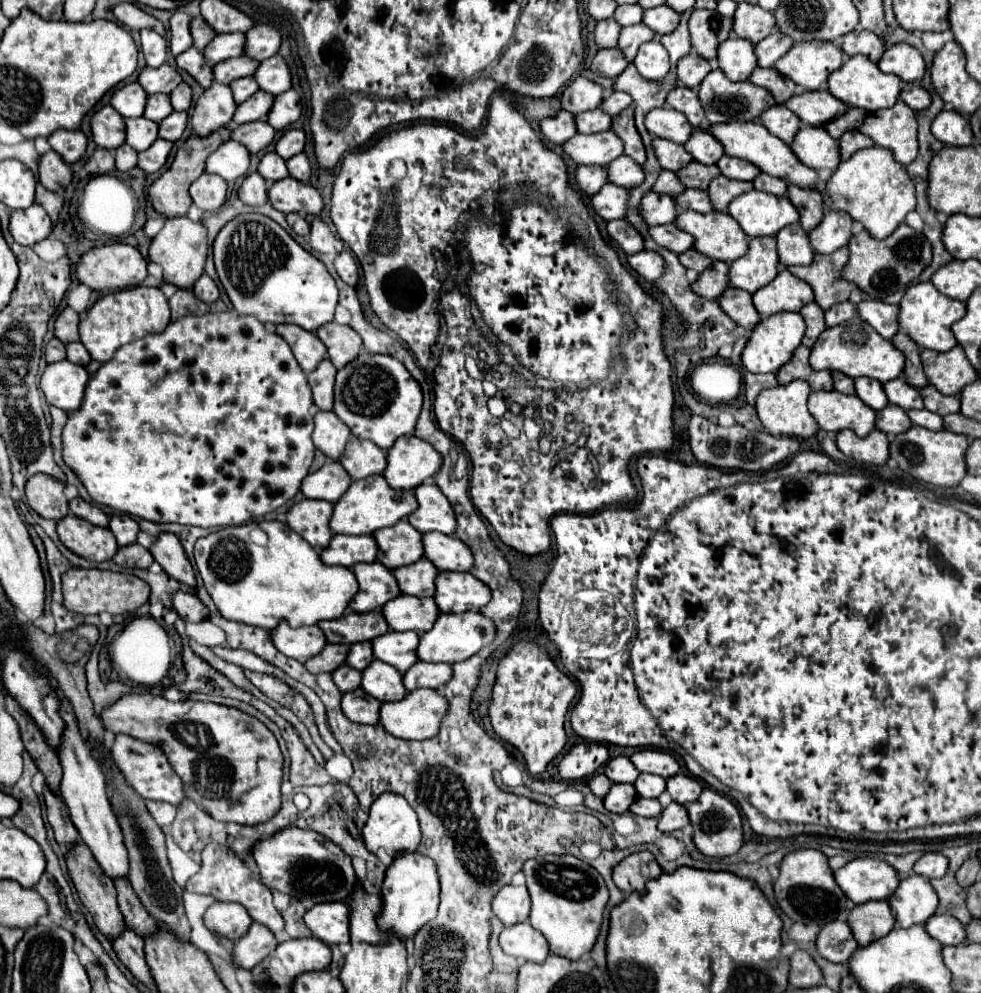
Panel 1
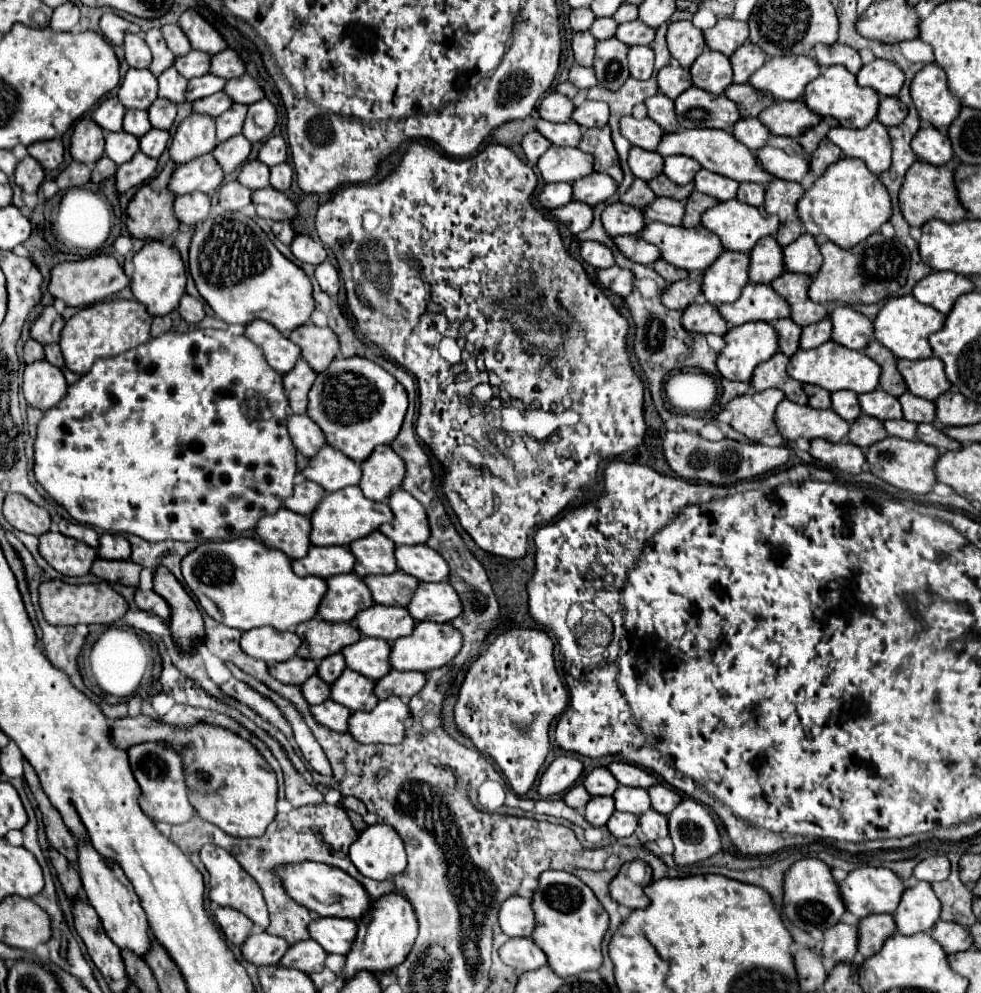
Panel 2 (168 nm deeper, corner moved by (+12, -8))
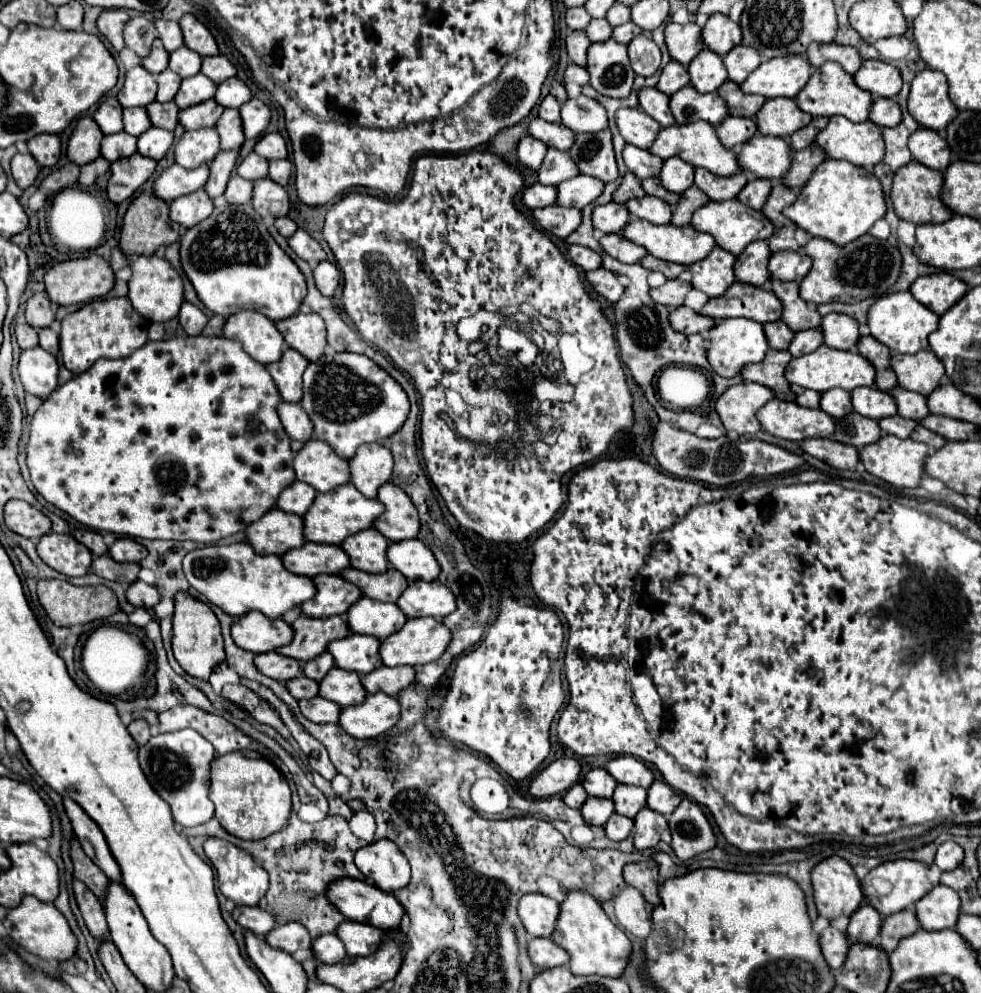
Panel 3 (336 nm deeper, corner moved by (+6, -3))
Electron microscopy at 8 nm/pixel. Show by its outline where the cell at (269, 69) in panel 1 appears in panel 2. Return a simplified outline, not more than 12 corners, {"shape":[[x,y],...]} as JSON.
{"shape":[[249,75],[227,81],[223,91],[233,103],[251,105],[263,97]]}

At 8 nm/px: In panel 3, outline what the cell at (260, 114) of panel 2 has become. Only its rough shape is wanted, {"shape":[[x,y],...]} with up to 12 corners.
{"shape":[[257,98],[239,108],[245,138],[259,138],[271,122]]}

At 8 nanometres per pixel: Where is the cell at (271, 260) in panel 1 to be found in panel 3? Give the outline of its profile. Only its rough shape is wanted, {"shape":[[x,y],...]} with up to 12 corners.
{"shape":[[251,204],[181,238],[203,304],[279,322],[307,296]]}

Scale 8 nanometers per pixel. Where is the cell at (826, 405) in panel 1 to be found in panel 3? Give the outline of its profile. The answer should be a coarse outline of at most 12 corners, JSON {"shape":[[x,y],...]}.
{"shape":[[779,398],[757,414],[765,432],[831,438],[835,418]]}

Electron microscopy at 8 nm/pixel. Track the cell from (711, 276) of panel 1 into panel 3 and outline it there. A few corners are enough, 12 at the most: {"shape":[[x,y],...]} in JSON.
{"shape":[[667,280],[651,296],[669,308],[683,306],[693,286],[683,280]]}

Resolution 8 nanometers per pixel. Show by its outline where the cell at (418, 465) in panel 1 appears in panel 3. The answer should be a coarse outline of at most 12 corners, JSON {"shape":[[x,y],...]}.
{"shape":[[363,444],[349,460],[351,484],[365,498],[391,480],[393,454]]}

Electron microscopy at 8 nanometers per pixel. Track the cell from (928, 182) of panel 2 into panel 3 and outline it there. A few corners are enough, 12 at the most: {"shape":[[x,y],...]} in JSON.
{"shape":[[917,160],[893,178],[897,216],[913,224],[949,220],[943,172]]}

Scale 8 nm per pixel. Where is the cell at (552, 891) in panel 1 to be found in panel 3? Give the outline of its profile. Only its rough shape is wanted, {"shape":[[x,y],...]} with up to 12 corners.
{"shape":[[585,890],[559,904],[551,940],[575,976],[621,976],[629,938]]}

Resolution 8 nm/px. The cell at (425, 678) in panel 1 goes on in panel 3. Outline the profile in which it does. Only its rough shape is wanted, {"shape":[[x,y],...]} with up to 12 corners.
{"shape":[[381,666],[361,682],[395,696],[415,682],[413,666]]}

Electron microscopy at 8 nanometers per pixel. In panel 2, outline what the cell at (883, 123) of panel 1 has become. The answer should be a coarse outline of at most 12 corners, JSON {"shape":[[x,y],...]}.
{"shape":[[877,119],[833,127],[827,139],[875,175],[891,165],[891,139]]}

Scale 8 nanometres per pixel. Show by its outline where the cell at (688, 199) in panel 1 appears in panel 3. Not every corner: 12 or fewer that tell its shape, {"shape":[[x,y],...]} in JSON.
{"shape":[[653,196],[629,200],[631,216],[669,224],[673,208]]}

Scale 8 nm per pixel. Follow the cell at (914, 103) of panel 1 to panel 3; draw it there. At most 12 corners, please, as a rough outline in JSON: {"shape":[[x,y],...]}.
{"shape":[[875,98],[869,118],[897,126],[901,108],[893,98]]}

